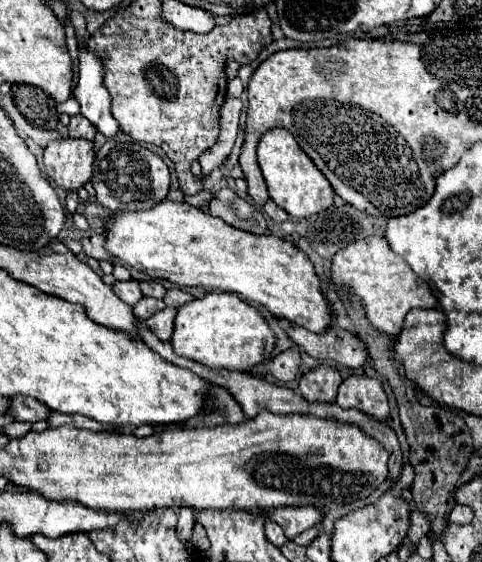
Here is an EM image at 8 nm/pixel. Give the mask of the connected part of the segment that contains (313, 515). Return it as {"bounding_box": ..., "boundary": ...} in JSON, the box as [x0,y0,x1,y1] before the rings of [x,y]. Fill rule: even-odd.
{"bounding_box":[267,505,323,539],"boundary":[[[293,505],[293,507],[275,507],[267,511],[267,517],[279,523],[289,539],[297,533],[303,533],[309,527],[315,527],[323,521],[323,513],[311,505]]]}

